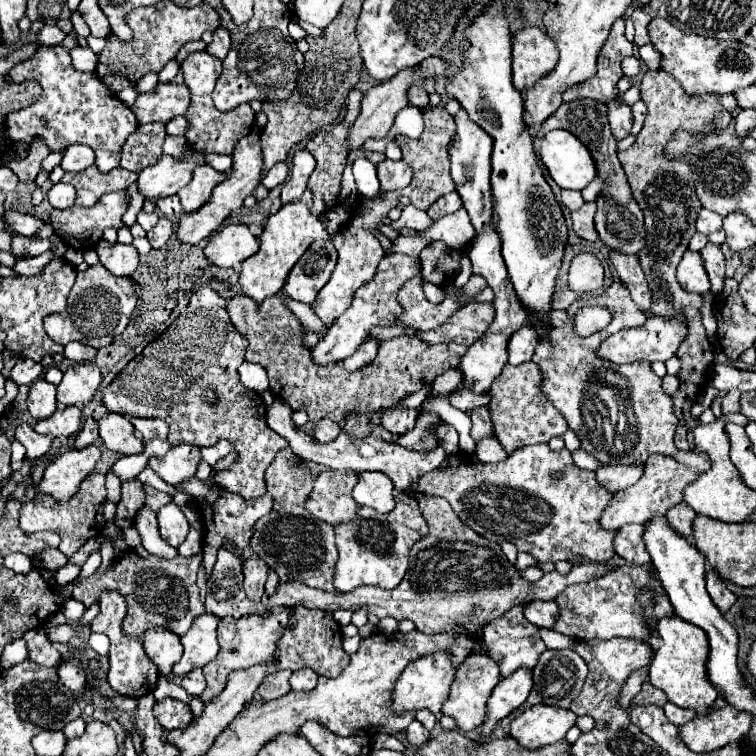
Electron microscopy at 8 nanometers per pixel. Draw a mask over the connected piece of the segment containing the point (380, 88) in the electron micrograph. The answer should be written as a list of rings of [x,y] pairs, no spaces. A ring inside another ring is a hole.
[[[432,56],[432,58],[426,58],[420,66],[412,68],[412,70],[398,72],[394,78],[390,78],[390,80],[386,80],[386,82],[382,82],[382,84],[372,86],[372,88],[364,94],[364,98],[362,98],[362,108],[360,108],[358,120],[356,120],[354,126],[350,128],[350,136],[348,136],[348,146],[350,146],[350,150],[362,148],[364,140],[370,138],[370,136],[384,136],[384,134],[388,134],[388,130],[390,130],[390,126],[392,126],[392,122],[394,122],[394,116],[408,104],[408,98],[406,98],[408,88],[410,88],[418,78],[430,78],[430,76],[434,76],[434,74],[442,74],[444,70],[448,70],[448,66],[450,66],[448,62],[444,62],[444,60],[436,58],[436,56]]]

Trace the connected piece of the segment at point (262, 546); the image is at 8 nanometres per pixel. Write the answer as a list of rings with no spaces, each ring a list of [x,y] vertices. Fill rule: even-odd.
[[[290,448],[280,450],[266,470],[266,488],[274,500],[274,508],[268,516],[264,516],[264,520],[260,520],[260,524],[256,524],[250,548],[276,570],[280,580],[300,580],[310,588],[332,592],[332,568],[336,562],[334,528],[322,520],[316,520],[306,506],[298,508],[296,504],[296,500],[304,500],[306,504],[312,486],[314,480],[308,466]]]

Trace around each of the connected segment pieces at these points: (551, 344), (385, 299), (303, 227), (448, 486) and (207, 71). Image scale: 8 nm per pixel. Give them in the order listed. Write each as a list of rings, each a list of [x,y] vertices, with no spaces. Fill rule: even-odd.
[[[614,280],[604,294],[586,296],[574,301],[567,309],[569,317],[564,328],[552,328],[546,340],[540,340],[532,360],[540,366],[542,394],[560,410],[568,426],[576,432],[582,450],[592,454],[602,464],[644,464],[652,454],[664,454],[676,462],[688,466],[692,472],[706,472],[710,468],[708,454],[688,454],[674,446],[674,430],[678,420],[672,412],[672,398],[664,394],[662,380],[652,372],[650,364],[608,364],[596,360],[594,350],[612,332],[622,328],[635,328],[644,324],[646,314],[636,308],[630,298],[628,288],[620,280]],[[582,306],[604,306],[612,312],[612,322],[608,328],[592,334],[590,338],[580,338],[572,332],[570,319]]]
[[[386,254],[376,268],[376,276],[368,284],[364,284],[362,288],[356,290],[354,300],[348,306],[348,310],[340,318],[336,318],[336,322],[328,328],[328,332],[320,338],[318,344],[310,346],[312,362],[318,366],[342,362],[348,356],[352,356],[352,352],[356,352],[360,342],[364,342],[368,338],[368,330],[372,326],[394,324],[396,316],[400,316],[400,304],[396,304],[396,294],[398,294],[400,286],[406,280],[410,280],[412,276],[416,276],[418,272],[420,272],[418,258],[410,258],[406,254]]]
[[[298,200],[292,204],[284,204],[276,214],[270,214],[258,240],[260,240],[260,250],[242,262],[242,272],[238,282],[246,296],[254,298],[256,302],[262,302],[264,298],[274,296],[276,292],[282,290],[284,276],[288,276],[292,264],[296,264],[296,260],[306,252],[306,248],[314,240],[328,240],[328,232],[322,226],[320,218],[310,214],[306,204]]]
[[[548,444],[524,446],[512,452],[508,460],[502,460],[498,464],[482,464],[476,460],[474,454],[458,454],[452,460],[448,460],[444,468],[436,468],[420,476],[418,482],[414,482],[406,492],[416,500],[420,496],[446,498],[452,510],[468,528],[472,528],[474,532],[492,542],[498,544],[510,542],[518,548],[518,552],[528,552],[540,562],[566,560],[572,564],[576,562],[604,564],[614,556],[612,540],[616,536],[616,530],[604,530],[600,526],[600,516],[608,506],[612,494],[606,488],[600,488],[600,484],[596,484],[594,472],[580,470],[576,464],[572,464],[570,452],[566,448],[554,452],[548,448]],[[552,472],[560,472],[562,476],[558,480],[552,480],[550,478]]]
[[[194,52],[182,62],[180,68],[182,68],[184,84],[190,90],[190,106],[186,112],[186,120],[188,120],[190,128],[186,128],[186,134],[184,134],[188,140],[188,146],[196,152],[202,152],[202,154],[210,154],[210,152],[232,154],[234,144],[252,130],[254,110],[250,108],[250,104],[236,106],[234,110],[228,110],[228,112],[220,112],[214,106],[210,94],[216,86],[220,72],[222,72],[222,60],[216,60],[214,56],[208,56],[206,52]]]

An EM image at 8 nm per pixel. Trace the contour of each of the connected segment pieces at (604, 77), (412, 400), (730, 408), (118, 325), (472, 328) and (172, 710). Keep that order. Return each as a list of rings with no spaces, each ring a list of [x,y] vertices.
[[[618,18],[612,24],[610,36],[602,50],[598,52],[598,72],[590,80],[576,84],[564,92],[564,102],[580,100],[580,98],[592,98],[600,104],[608,104],[618,96],[616,82],[624,76],[620,62],[622,58],[632,56],[632,42],[624,36],[624,20]]]
[[[432,382],[426,384],[420,391],[415,394],[405,398],[398,404],[400,408],[408,408],[408,409],[418,409],[421,403],[426,399],[426,397],[432,391]]]
[[[731,390],[722,398],[723,414],[740,412],[740,395],[741,393],[738,390]]]
[[[102,264],[88,266],[88,270],[78,272],[76,282],[68,296],[68,306],[62,312],[44,318],[44,330],[54,342],[62,346],[76,340],[92,348],[104,348],[116,340],[114,336],[124,332],[134,306],[136,306],[136,292],[132,278],[112,276]]]
[[[472,300],[464,308],[454,312],[440,328],[434,328],[430,332],[418,332],[416,336],[428,346],[442,342],[472,346],[486,332],[490,322],[492,322],[492,304],[490,302],[478,304]]]
[[[164,698],[154,704],[154,716],[166,730],[176,730],[176,728],[186,728],[192,720],[192,712],[188,704],[174,700],[174,698]]]

